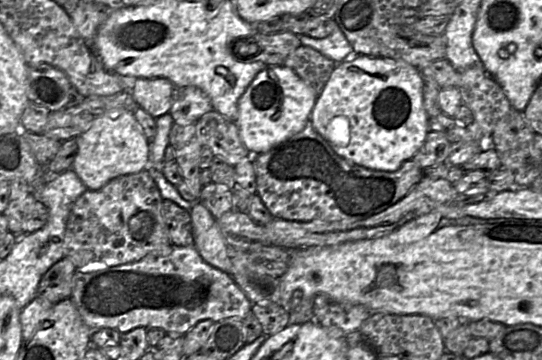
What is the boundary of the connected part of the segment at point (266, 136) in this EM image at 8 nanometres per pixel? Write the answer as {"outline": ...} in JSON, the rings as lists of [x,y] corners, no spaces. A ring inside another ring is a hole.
{"outline":[[[273,65],[261,70],[238,101],[236,124],[244,147],[256,157],[302,131],[309,122],[317,96],[289,67]]]}

